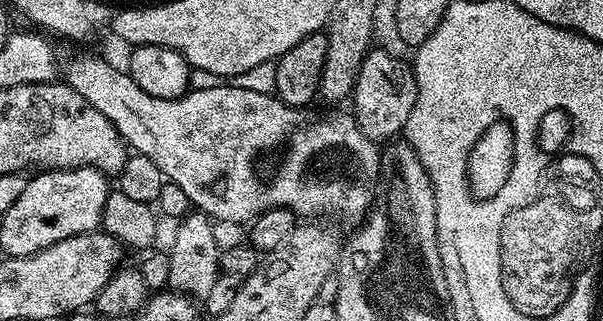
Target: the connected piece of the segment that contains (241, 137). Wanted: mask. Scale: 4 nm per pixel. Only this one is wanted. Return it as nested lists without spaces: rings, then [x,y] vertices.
[[[80,56],[68,68],[68,76],[66,83],[78,94],[82,94],[84,103],[90,105],[94,110],[98,110],[98,114],[106,114],[106,118],[110,118],[110,122],[120,131],[120,137],[124,139],[124,143],[137,156],[145,156],[150,158],[150,162],[154,162],[158,166],[158,170],[162,170],[165,177],[171,183],[177,184],[186,194],[189,205],[193,209],[205,212],[213,221],[221,220],[224,224],[244,224],[256,219],[262,212],[267,212],[269,208],[288,208],[298,218],[324,218],[320,216],[332,216],[335,213],[340,215],[344,220],[356,220],[360,222],[367,217],[374,203],[374,185],[380,179],[380,154],[381,149],[370,138],[366,138],[366,134],[362,134],[362,130],[358,130],[355,116],[344,112],[332,112],[329,116],[324,116],[321,120],[312,120],[305,128],[300,128],[292,136],[292,141],[288,144],[288,153],[284,156],[284,161],[276,168],[276,173],[272,176],[269,184],[263,184],[256,177],[256,155],[264,152],[267,148],[276,148],[283,142],[284,136],[288,136],[296,128],[297,109],[288,107],[282,103],[273,93],[259,93],[256,90],[240,89],[231,82],[223,82],[213,88],[198,89],[196,91],[189,90],[184,96],[179,96],[171,100],[170,98],[154,98],[154,94],[146,94],[146,90],[142,90],[142,86],[138,86],[138,82],[134,82],[134,78],[123,67],[115,68],[108,60],[103,60],[100,56]]]

